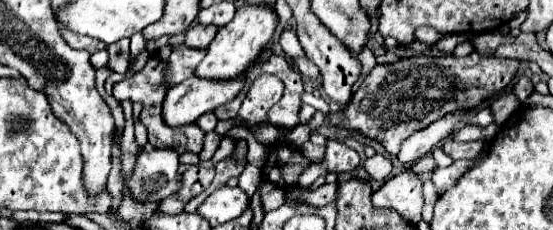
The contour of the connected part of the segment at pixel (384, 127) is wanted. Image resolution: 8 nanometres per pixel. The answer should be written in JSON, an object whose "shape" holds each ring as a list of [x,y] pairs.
{"shape":[[[475,52],[465,58],[411,56],[401,58],[397,64],[377,64],[347,104],[351,128],[361,130],[369,138],[377,138],[387,152],[399,154],[401,144],[413,132],[457,108],[475,108],[507,88],[517,76],[519,66],[519,60],[479,56]]]}

